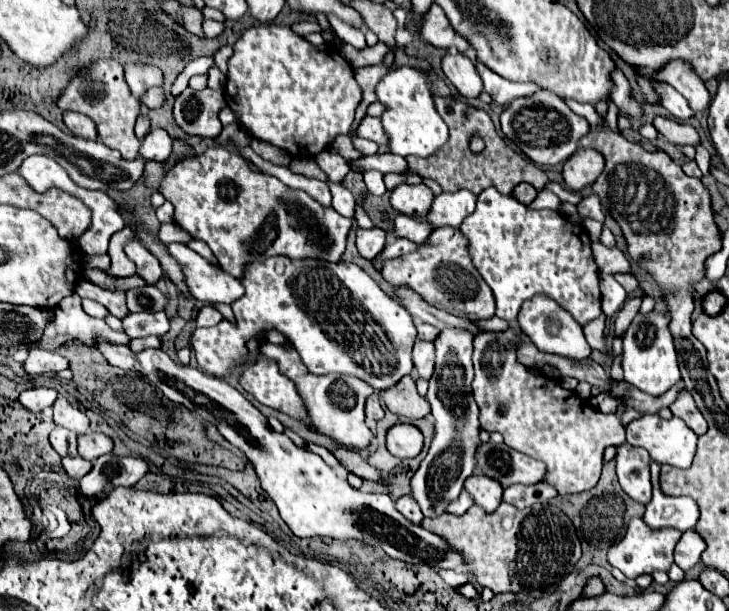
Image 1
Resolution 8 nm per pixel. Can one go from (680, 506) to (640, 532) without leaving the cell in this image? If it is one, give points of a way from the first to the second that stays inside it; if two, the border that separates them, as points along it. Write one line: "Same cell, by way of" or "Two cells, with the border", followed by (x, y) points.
Two cells, with the border (643, 518), (643, 520), (652, 529), (676, 528), (683, 532)

